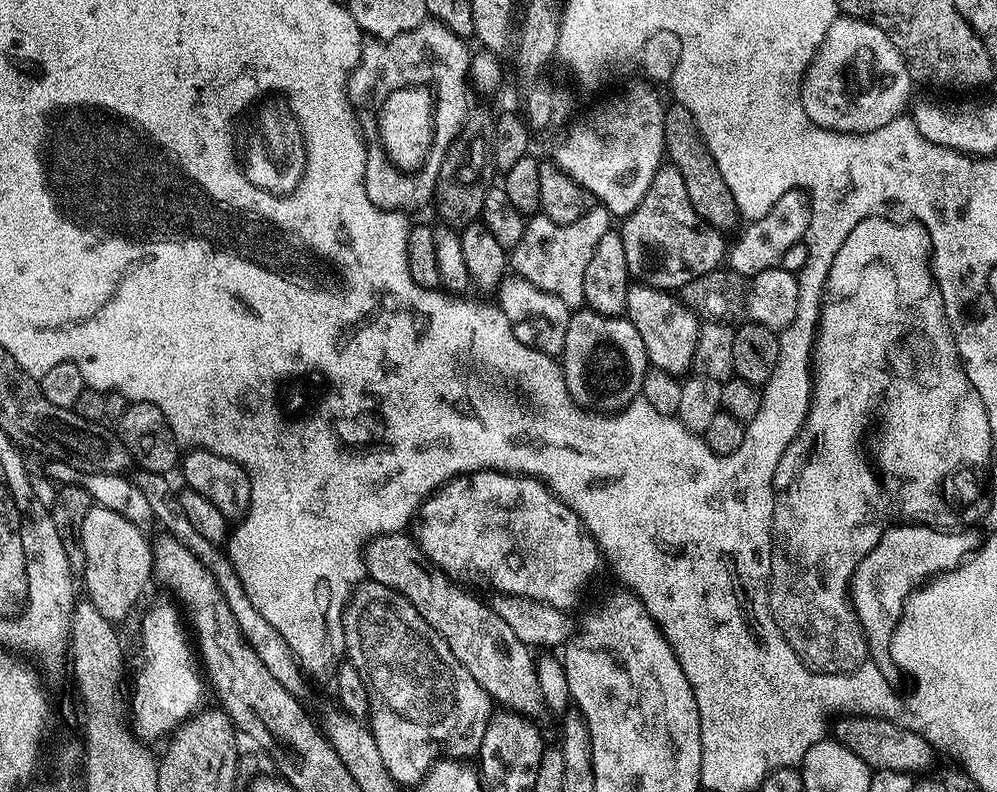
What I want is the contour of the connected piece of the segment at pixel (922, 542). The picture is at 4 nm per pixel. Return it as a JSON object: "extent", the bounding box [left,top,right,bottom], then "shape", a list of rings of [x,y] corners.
{"extent":[850,524,978,678],"shape":[[[898,524],[885,530],[878,546],[874,546],[856,567],[850,581],[852,605],[868,639],[871,663],[880,667],[882,675],[890,678],[896,674],[891,650],[898,623],[898,605],[907,604],[917,589],[933,578],[958,567],[977,547],[978,539],[972,532],[975,531],[929,528],[927,524]]]}

